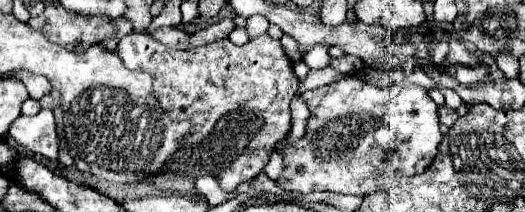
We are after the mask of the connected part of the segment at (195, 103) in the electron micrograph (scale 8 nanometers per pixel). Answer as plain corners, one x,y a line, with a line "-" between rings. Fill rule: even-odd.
131,32
119,40
117,54
127,68
147,70
155,78
155,96
159,98
161,108
167,110
167,114
171,114
171,118
191,118
193,122
193,132
183,144
183,150
175,154
171,166
167,166
167,170
163,170
159,178
151,180
161,190
195,194
195,176
211,174
217,178
223,192
233,192
241,182
249,182
259,172
263,172
271,152
279,142
287,138
291,130
289,102
297,92
297,78
293,74
293,62
281,48
281,42
271,38
269,34
261,34
259,38
249,40
245,46
235,46
229,38
223,38
197,48
171,50
163,46
159,40
151,38
151,34

